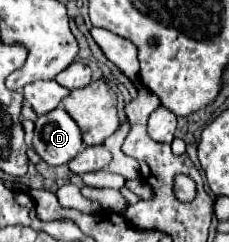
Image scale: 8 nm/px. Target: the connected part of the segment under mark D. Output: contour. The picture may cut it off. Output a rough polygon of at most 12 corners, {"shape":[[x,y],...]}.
{"shape":[[64,107],[38,117],[34,149],[50,167],[72,161],[80,127]]}

